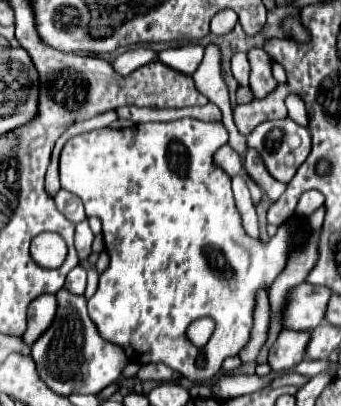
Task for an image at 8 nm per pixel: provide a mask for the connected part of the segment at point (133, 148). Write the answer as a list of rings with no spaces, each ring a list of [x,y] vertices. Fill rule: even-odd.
[[[178,119],[178,121],[162,122],[162,123],[144,123],[144,125],[132,125],[128,129],[96,129],[96,131],[88,131],[82,135],[72,137],[62,153],[60,153],[60,183],[66,191],[78,195],[84,203],[86,215],[96,215],[102,221],[102,235],[104,235],[104,243],[106,243],[106,251],[110,255],[110,265],[108,269],[100,275],[100,283],[98,283],[98,291],[94,293],[94,297],[88,301],[88,315],[94,321],[98,333],[110,341],[116,343],[124,349],[124,353],[128,355],[130,363],[136,365],[146,365],[150,363],[166,363],[168,367],[172,367],[174,371],[178,371],[180,375],[188,377],[194,383],[204,383],[208,379],[212,379],[226,357],[238,355],[238,351],[246,345],[250,329],[252,329],[252,311],[254,311],[254,293],[256,289],[264,289],[266,285],[272,285],[274,279],[278,277],[278,273],[284,269],[286,259],[290,257],[290,249],[288,243],[292,241],[294,233],[296,233],[296,221],[288,221],[284,225],[278,227],[278,233],[264,245],[262,241],[254,241],[250,239],[240,223],[240,215],[234,207],[234,199],[232,199],[232,189],[230,189],[230,177],[224,177],[224,171],[218,169],[212,161],[212,155],[228,143],[228,131],[222,123],[213,123],[206,121],[198,121],[198,119]],[[198,317],[212,317],[216,321],[216,329],[212,333],[212,337],[208,339],[208,343],[202,347],[206,365],[202,371],[196,371],[196,345],[192,345],[186,339],[186,329],[188,325],[198,319]]]

